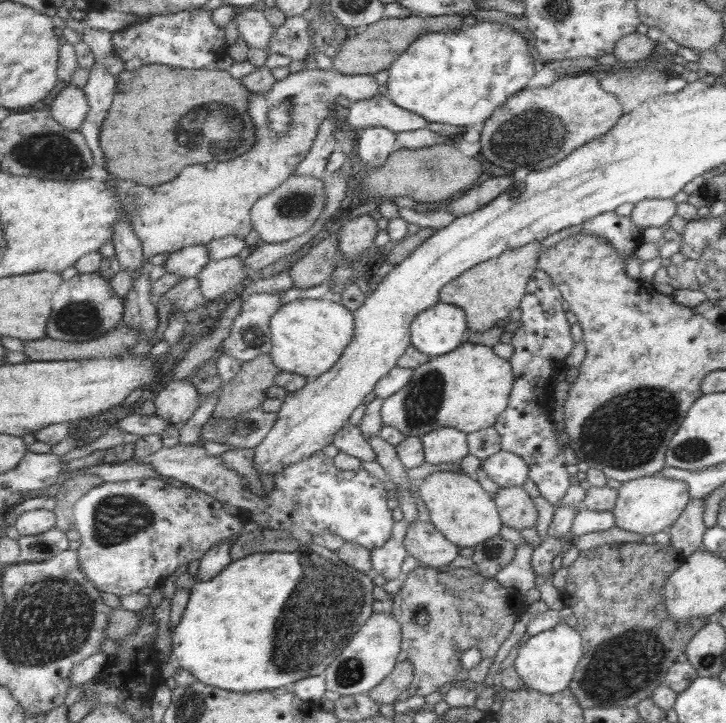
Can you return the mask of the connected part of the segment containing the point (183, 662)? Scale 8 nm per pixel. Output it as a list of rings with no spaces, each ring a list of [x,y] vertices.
[[[315,542],[307,545],[303,544],[301,550],[294,553],[284,552],[262,552],[254,553],[253,555],[241,558],[234,561],[224,572],[215,576],[209,581],[200,581],[193,586],[191,591],[191,600],[184,614],[184,620],[177,626],[177,629],[172,633],[173,638],[173,660],[186,670],[193,672],[197,676],[197,680],[223,688],[224,690],[233,690],[234,692],[258,692],[272,691],[276,688],[292,687],[296,682],[308,677],[324,675],[329,669],[329,666],[337,660],[338,657],[348,648],[354,636],[362,630],[362,627],[370,621],[374,616],[374,580],[373,574],[362,572],[349,564],[346,564],[341,559],[341,556],[336,551],[330,550]]]

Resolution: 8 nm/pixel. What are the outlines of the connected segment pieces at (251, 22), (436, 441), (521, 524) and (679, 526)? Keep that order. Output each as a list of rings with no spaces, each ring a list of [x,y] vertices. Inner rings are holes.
[[[262,6],[241,9],[235,17],[241,37],[257,49],[270,50],[278,28],[268,21]]]
[[[446,426],[422,437],[431,464],[464,461],[470,454],[469,434]]]
[[[502,487],[496,500],[506,526],[518,531],[538,526],[538,506],[523,487]]]
[[[691,499],[681,516],[674,521],[674,525],[667,529],[674,550],[685,557],[703,548],[703,536],[706,530],[703,524],[705,503],[706,500]]]

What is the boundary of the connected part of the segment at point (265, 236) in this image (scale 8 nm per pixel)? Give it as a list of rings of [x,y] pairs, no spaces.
[[[293,175],[278,190],[262,197],[254,205],[253,221],[255,230],[264,243],[278,244],[294,240],[314,228],[325,213],[327,195],[325,178],[314,175]]]

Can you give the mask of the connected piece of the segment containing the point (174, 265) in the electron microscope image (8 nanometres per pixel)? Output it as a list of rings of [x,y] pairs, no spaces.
[[[208,245],[188,246],[178,252],[170,253],[165,263],[168,274],[182,277],[198,277],[212,261]]]

